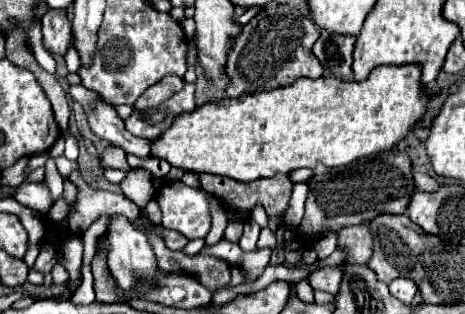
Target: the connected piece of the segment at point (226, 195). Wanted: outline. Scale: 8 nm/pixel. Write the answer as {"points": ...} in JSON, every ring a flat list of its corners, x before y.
{"points":[[199,174,199,182,201,188,213,196,217,196,223,204,229,206,229,212,239,214,241,218,249,218,251,210,261,204,267,212,269,218,279,218,285,216,287,208,289,208,289,200,291,200,291,192,293,192,293,182,289,178,289,174,275,174,273,178,261,178,261,180,253,180,253,182,237,182,225,176,211,176,211,174]]}

